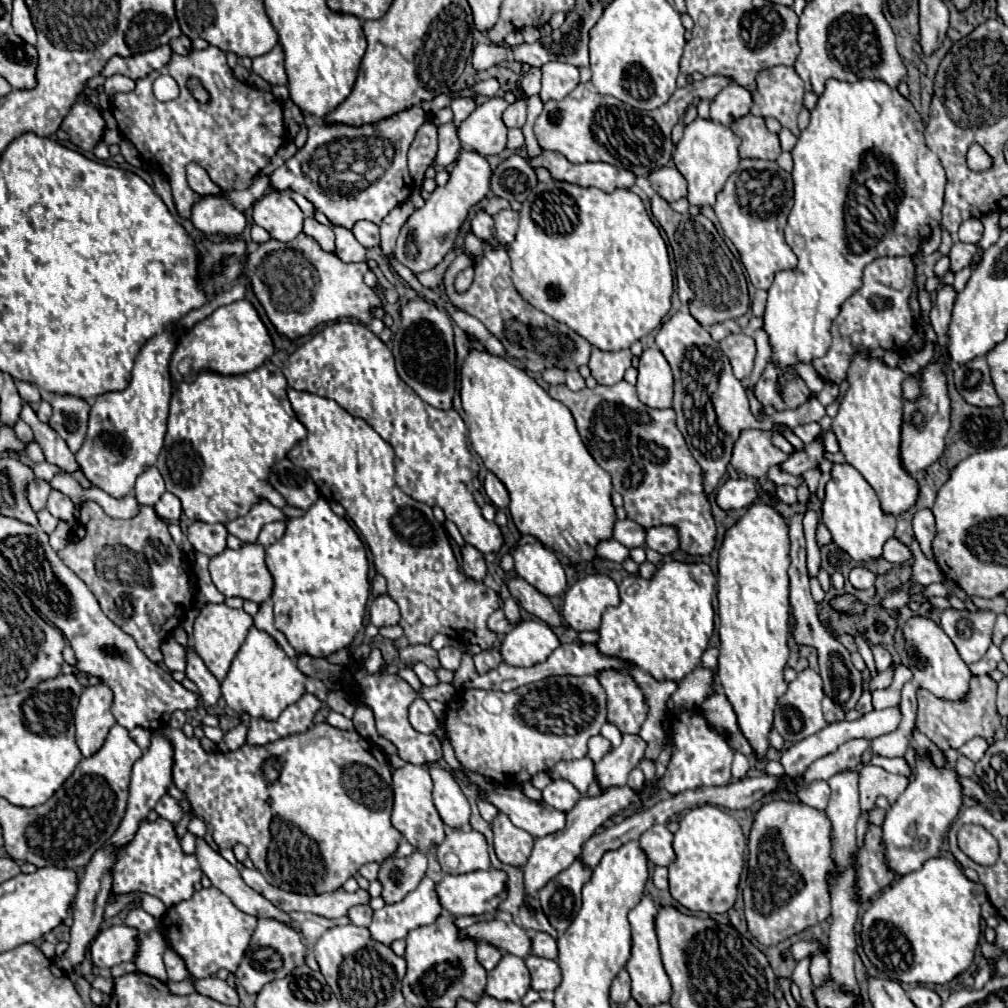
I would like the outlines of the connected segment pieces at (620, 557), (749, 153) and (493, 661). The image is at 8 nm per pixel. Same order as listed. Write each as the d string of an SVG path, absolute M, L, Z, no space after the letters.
M613 538L607 540L607 542L599 542L595 546L595 554L597 554L597 558L613 560L613 562L623 562L625 558L629 558L629 550Z
M743 116L729 126L743 142L739 146L741 158L761 158L761 160L777 160L781 154L779 136L771 134L765 126L765 120L759 116Z
M483 650L479 652L477 656L473 656L475 660L475 668L477 672L487 672L487 670L493 670L495 666L499 666L503 662L501 654L497 650Z

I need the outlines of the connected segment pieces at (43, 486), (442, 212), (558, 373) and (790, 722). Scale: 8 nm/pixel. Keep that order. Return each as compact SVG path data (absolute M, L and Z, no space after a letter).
M33 480L33 482L27 486L29 504L31 504L31 508L33 508L35 512L45 508L45 502L47 502L49 492L51 492L51 486L49 486L49 482L45 482L45 480Z
M461 150L445 188L435 188L435 192L425 202L425 206L415 210L409 216L409 220L403 224L395 248L395 256L399 258L399 262L411 268L413 272L425 272L437 266L443 260L443 256L453 248L455 236L463 220L467 218L471 206L483 200L485 194L489 192L489 178L491 178L491 170L487 160L477 152Z
M549 368L543 372L543 380L547 384L565 384L565 372L559 368Z
M805 668L803 672L797 674L797 678L789 684L787 692L779 698L777 708L775 708L775 720L773 720L773 728L783 736L783 740L787 742L799 742L815 732L819 732L823 726L827 726L827 722L823 722L823 712L821 712L821 700L823 700L823 686L821 686L821 676L811 670Z

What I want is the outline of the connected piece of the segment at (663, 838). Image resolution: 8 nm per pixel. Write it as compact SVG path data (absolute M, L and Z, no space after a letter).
M655 824L647 832L641 834L639 844L641 850L647 854L647 858L657 866L669 866L673 860L673 848L671 848L673 834L667 826Z

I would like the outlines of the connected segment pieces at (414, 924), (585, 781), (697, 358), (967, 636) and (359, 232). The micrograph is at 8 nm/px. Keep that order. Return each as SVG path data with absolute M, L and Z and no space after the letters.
M425 876L419 888L407 894L403 902L377 910L369 930L377 942L389 946L393 940L405 938L409 930L435 922L441 910L443 908L437 896L437 882Z
M587 756L571 762L559 762L551 770L551 778L569 780L581 793L585 793L594 781L594 762Z
M677 312L667 322L663 322L659 334L655 336L655 342L673 370L675 376L673 410L677 412L677 428L683 434L689 452L703 468L707 494L713 492L719 480L725 476L727 464L731 460L731 448L739 438L741 430L769 430L775 422L795 428L801 424L819 422L825 416L825 406L821 406L817 398L809 398L803 406L795 410L775 412L773 408L765 408L763 420L758 421L749 410L745 388L741 380L735 378L727 356L719 348L719 342L715 342L709 330L703 328L689 312Z
M943 610L941 628L955 644L959 656L971 664L983 658L987 648L991 646L991 632L995 624L993 612L981 610Z
M359 220L359 222L355 222L351 232L365 248L379 246L379 226L377 224L373 224L369 220Z

